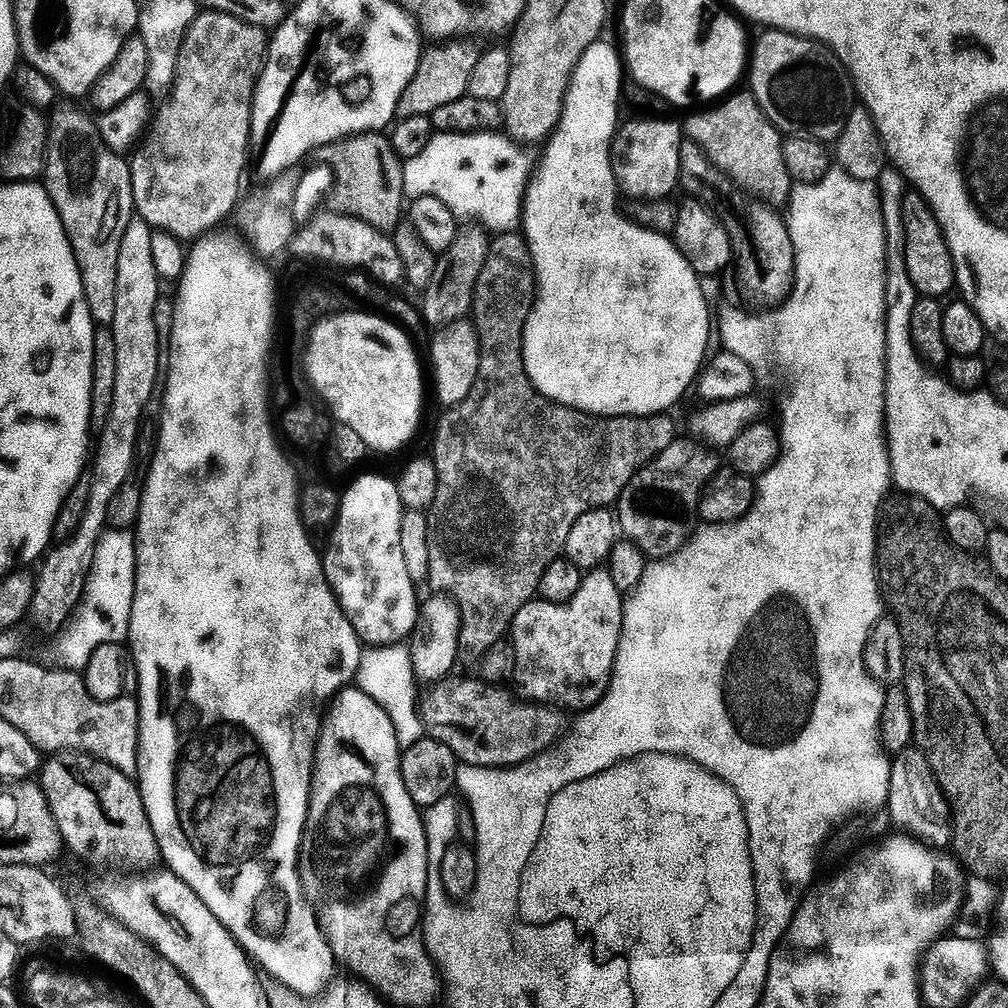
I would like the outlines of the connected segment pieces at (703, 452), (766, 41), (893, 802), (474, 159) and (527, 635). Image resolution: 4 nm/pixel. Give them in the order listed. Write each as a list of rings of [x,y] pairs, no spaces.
[[[677,438],[662,454],[654,457],[645,468],[641,468],[636,476],[626,486],[618,501],[618,528],[627,539],[631,540],[645,557],[658,558],[674,552],[678,546],[676,535],[680,532],[680,520],[676,516],[651,516],[644,512],[639,502],[643,496],[669,496],[676,498],[680,493],[680,485],[685,482],[687,472],[703,475],[709,478],[716,475],[722,467],[721,453],[715,447],[701,442],[699,439],[684,440]]]
[[[779,30],[765,33],[750,52],[750,92],[762,106],[766,118],[788,138],[805,136],[821,142],[839,140],[854,107],[854,85],[843,62],[828,45],[815,38]]]
[[[915,746],[906,749],[905,752],[895,753],[886,812],[892,815],[893,822],[900,827],[897,829],[903,830],[911,837],[932,846],[948,846],[953,843],[954,831],[950,823],[948,801],[944,798],[940,781],[933,774],[926,754]]]
[[[441,132],[418,158],[404,164],[404,195],[438,198],[457,217],[472,216],[468,218],[476,219],[492,234],[519,229],[524,198],[534,175],[528,152],[527,147],[496,132],[475,132],[473,136]]]
[[[592,570],[584,577],[578,594],[568,604],[551,604],[539,598],[527,604],[512,619],[510,629],[510,648],[520,648],[524,652],[524,666],[528,670],[536,670],[535,703],[543,703],[556,710],[567,710],[579,714],[593,708],[608,692],[608,684],[612,680],[612,671],[616,665],[616,655],[620,645],[620,635],[624,629],[624,602],[618,586],[614,586],[614,578],[607,570]]]

